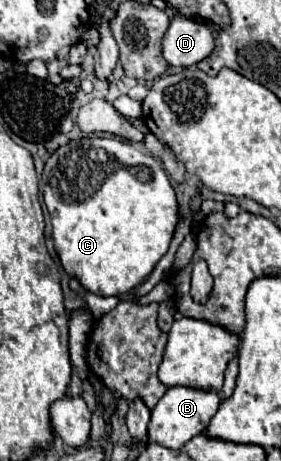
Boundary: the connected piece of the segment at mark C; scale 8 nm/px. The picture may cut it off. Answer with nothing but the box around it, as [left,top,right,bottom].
[43,138,177,296]

